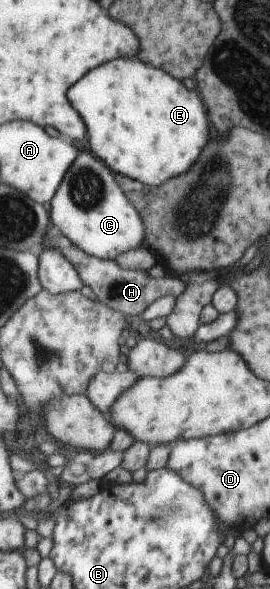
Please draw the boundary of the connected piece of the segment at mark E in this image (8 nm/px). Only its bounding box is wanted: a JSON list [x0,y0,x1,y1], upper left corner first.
[67,56,213,186]

